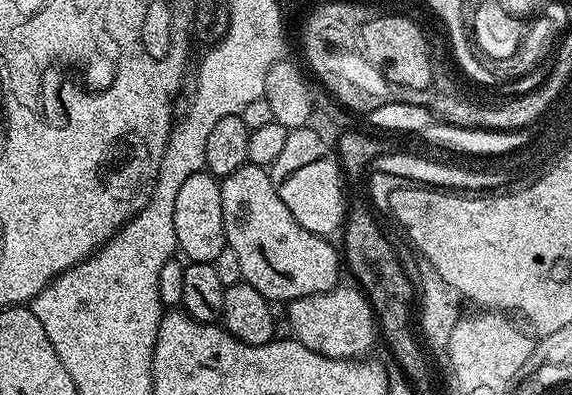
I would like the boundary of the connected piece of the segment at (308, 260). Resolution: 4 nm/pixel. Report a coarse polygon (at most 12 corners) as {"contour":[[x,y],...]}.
{"contour":[[263,166],[221,178],[242,281],[289,303],[339,284],[339,250],[304,231]]}

